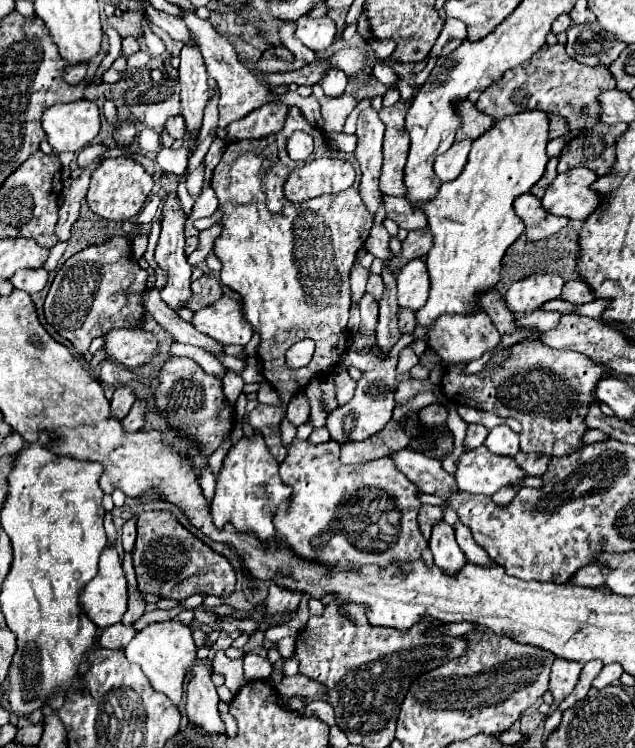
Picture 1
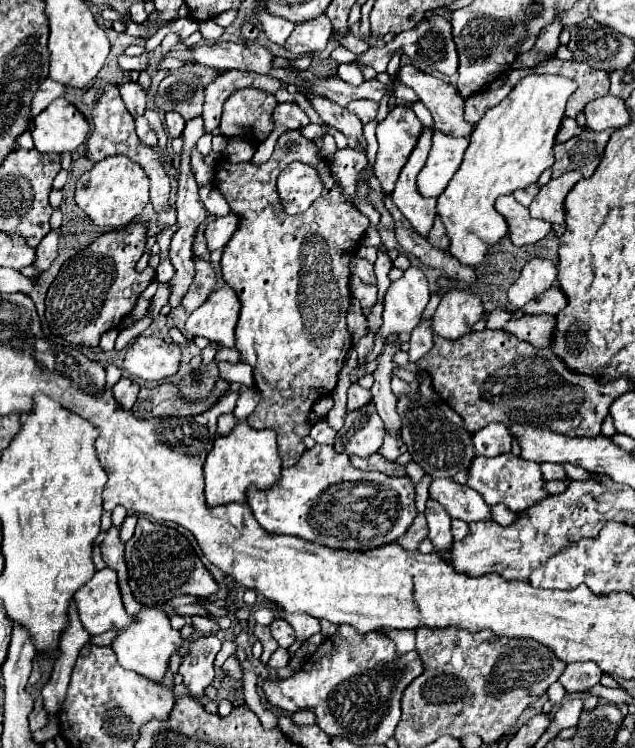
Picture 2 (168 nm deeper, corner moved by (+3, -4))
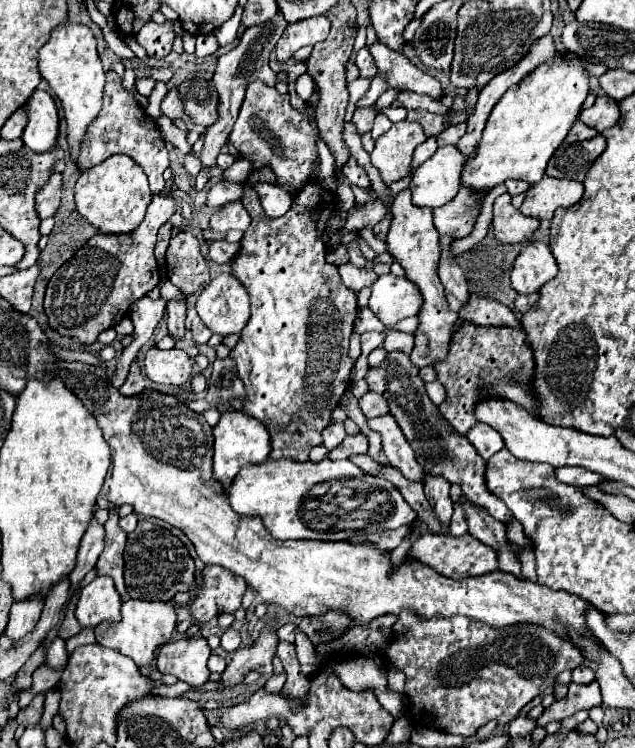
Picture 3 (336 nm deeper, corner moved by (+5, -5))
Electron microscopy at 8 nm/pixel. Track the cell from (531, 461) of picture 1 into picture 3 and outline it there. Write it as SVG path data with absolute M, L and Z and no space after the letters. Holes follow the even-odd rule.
M569 466L557 468L555 476L557 476L557 480L561 480L565 484L571 484L571 486L593 486L595 482L603 480L601 474L589 472L585 468L569 468Z

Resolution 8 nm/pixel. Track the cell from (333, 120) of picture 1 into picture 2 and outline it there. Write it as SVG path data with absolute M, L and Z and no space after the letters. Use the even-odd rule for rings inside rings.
M353 101L353 103L347 105L347 109L351 113L355 113L361 119L363 125L373 121L375 115L377 115L377 103L373 103L373 101Z

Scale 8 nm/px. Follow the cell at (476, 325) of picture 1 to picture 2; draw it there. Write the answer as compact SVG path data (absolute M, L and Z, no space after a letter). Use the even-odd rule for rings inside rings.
M453 283L433 315L433 333L445 339L459 339L471 331L471 325L483 317L485 309L481 299L469 289Z

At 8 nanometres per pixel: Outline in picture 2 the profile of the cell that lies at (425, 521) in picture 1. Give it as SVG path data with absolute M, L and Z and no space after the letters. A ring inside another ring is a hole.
M419 513L413 525L405 531L405 537L401 537L401 545L405 549L417 549L425 537L427 537L427 521L425 521L425 515Z

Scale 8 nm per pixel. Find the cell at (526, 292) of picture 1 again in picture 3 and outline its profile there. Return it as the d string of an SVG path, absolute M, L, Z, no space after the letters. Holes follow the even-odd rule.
M533 242L517 256L511 272L511 284L517 294L533 294L555 276L557 262L551 250L543 242Z

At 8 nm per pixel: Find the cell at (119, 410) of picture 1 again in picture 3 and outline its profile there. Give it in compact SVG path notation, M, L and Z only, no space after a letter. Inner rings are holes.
M133 362L131 364L131 370L129 370L129 376L127 376L125 384L119 388L119 392L123 396L133 396L133 394L141 394L145 388L147 388L147 380L143 378L137 362Z

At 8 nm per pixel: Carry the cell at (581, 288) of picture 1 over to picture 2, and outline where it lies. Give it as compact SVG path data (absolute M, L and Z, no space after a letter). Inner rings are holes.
M559 287L547 289L543 295L539 295L537 299L529 301L529 305L525 305L521 311L525 315L535 315L535 313L551 313L557 315L561 307L565 307L567 301L563 299L563 291Z

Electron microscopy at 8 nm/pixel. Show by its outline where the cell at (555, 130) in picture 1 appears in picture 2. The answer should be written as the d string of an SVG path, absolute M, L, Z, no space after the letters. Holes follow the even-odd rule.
M563 119L563 123L561 123L561 129L559 129L559 133L557 133L557 143L565 143L565 141L569 141L571 137L575 137L575 135L579 135L583 129L575 123L575 119Z

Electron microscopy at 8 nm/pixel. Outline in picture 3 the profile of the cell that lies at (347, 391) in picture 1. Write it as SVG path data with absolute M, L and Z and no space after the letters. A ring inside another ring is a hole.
M367 392L359 398L359 408L361 412L367 416L367 418L375 418L379 414L387 414L389 412L389 406L385 402L385 398L381 394L375 394L375 392Z

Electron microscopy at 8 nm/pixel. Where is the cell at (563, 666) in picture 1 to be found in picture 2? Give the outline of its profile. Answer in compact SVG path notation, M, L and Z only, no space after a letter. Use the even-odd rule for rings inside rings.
M593 661L569 663L563 671L563 675L559 677L559 681L567 689L567 693L583 693L583 691L591 689L593 685L597 685L601 675L603 675L601 669Z

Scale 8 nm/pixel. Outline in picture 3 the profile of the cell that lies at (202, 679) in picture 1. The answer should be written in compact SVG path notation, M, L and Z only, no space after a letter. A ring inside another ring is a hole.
M183 638L159 648L157 670L161 674L173 674L179 680L199 688L209 682L209 656L211 648L207 644L207 638Z

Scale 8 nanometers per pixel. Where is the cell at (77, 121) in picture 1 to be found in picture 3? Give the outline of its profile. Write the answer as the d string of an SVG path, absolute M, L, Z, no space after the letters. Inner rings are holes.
M35 90L27 104L29 122L21 136L25 146L29 146L37 154L53 150L59 138L59 116L53 98L43 90Z

